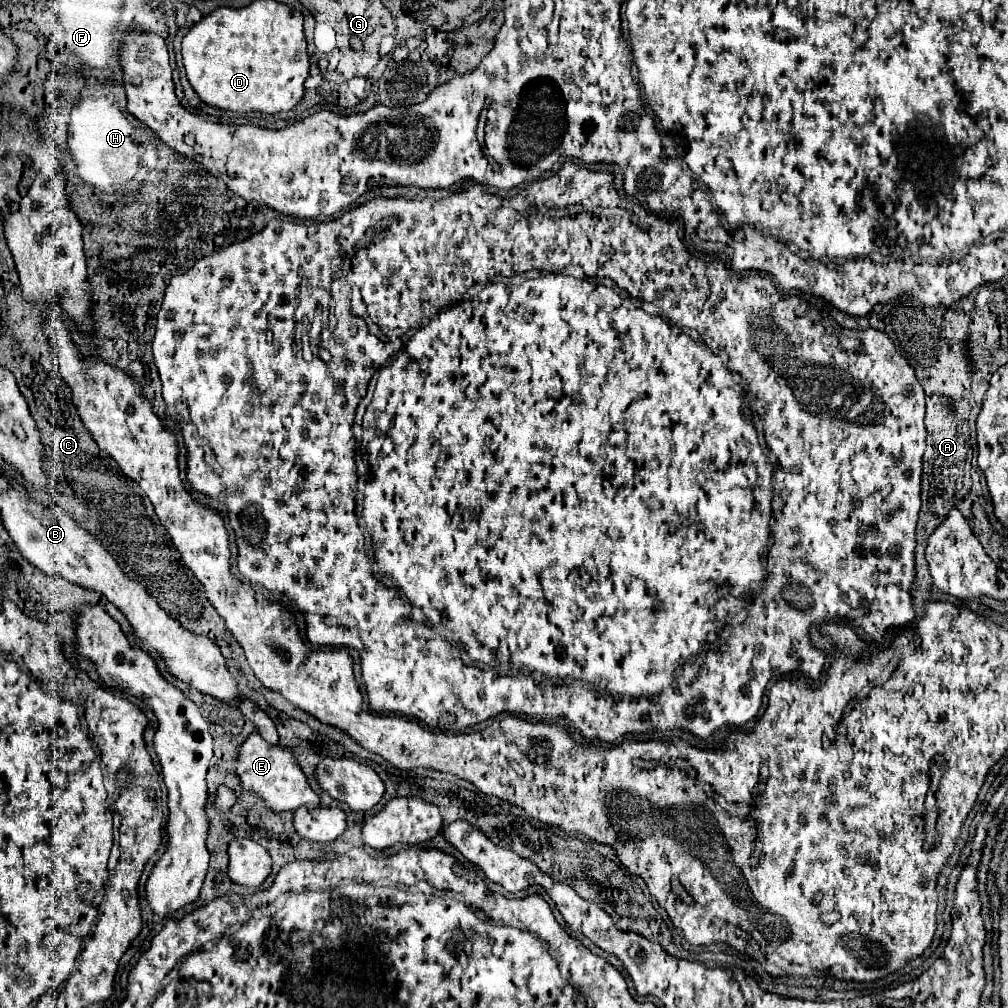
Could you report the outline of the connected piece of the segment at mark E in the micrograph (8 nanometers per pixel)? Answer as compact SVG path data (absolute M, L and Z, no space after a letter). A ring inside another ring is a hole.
M258 730L252 732L248 736L248 740L240 746L238 760L236 760L236 772L238 772L242 786L246 790L252 790L260 798L264 798L268 808L272 808L276 812L296 810L300 806L306 806L312 810L312 808L318 808L318 804L320 804L320 796L310 786L306 774L302 772L302 768L298 764L296 754L282 744L276 744L276 746L266 744L266 740L262 740Z

